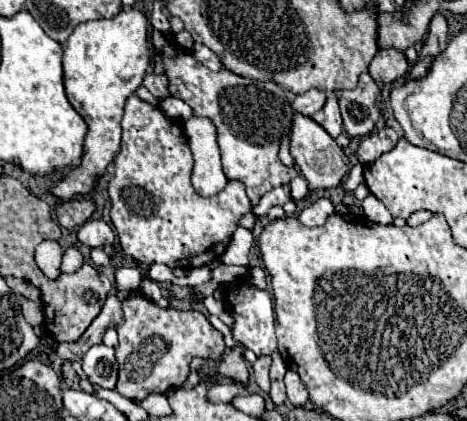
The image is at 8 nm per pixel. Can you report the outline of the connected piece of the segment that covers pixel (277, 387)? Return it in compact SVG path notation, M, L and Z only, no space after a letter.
M272 381L272 389L270 389L270 397L276 405L282 405L286 401L286 387L282 381Z

